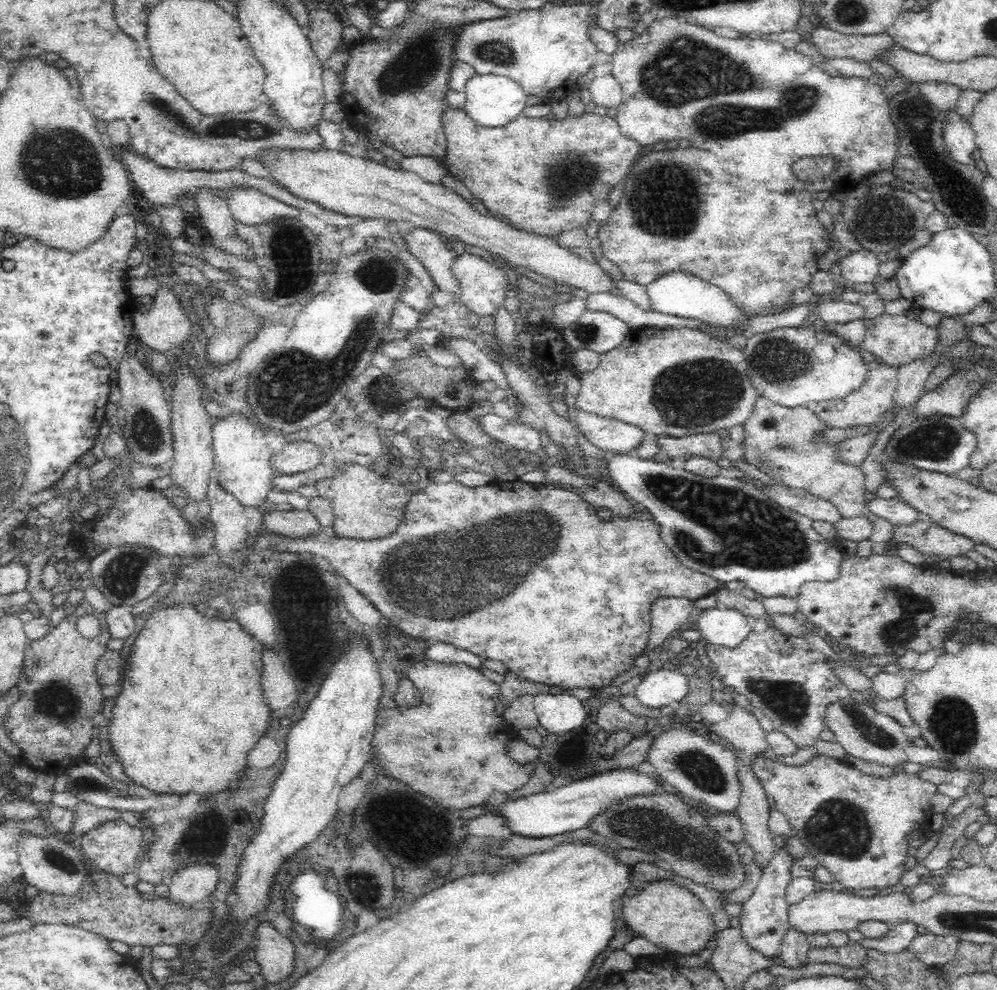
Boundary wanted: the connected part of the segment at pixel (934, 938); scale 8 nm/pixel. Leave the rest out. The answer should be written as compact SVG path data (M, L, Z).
M928 932L916 936L909 949L924 964L936 969L956 956L958 943L953 936L940 936Z

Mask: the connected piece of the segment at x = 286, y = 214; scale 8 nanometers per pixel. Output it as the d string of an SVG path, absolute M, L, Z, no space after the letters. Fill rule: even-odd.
M254 185L221 188L234 220L246 224L272 222L274 218L299 218L298 208L289 206Z

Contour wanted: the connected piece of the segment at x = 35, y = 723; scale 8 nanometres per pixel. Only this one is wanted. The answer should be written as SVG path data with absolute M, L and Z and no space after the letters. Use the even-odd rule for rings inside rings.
M84 600L58 626L51 627L46 636L26 644L22 675L17 682L20 698L3 716L2 727L7 737L21 748L20 760L26 761L38 772L58 775L87 754L96 733L97 714L102 711L105 700L94 674L94 665L107 651L111 640L105 616ZM84 616L92 616L98 621L100 632L96 638L85 638L77 630L77 621ZM34 658L40 658L40 662L35 664ZM55 724L62 724L70 731L70 742L48 743L46 731Z

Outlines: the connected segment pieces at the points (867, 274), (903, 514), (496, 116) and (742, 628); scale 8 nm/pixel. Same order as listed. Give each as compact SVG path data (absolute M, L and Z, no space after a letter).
M860 248L851 251L840 261L841 275L848 281L848 286L872 283L878 280L880 263L876 253Z
M867 496L865 507L878 518L890 521L893 525L910 524L918 519L918 512L898 497L881 499L877 496Z
M477 74L469 82L466 82L465 93L464 110L466 114L476 125L484 128L499 128L510 125L510 122L516 121L526 108L527 97L522 88L506 76Z
M708 608L699 611L697 617L702 644L735 647L755 629L753 622L734 609Z

